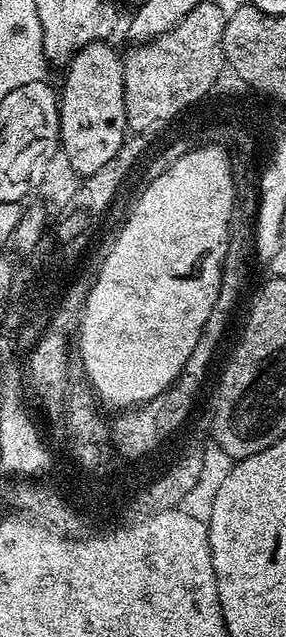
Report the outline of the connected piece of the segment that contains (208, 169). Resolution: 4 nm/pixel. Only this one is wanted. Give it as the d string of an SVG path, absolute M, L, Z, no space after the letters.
M204 146L195 148L192 152L185 153L183 157L177 158L167 172L160 177L150 181L146 185L147 189L139 196L139 201L131 208L131 213L127 216L127 221L123 224L123 229L119 232L119 237L111 244L111 249L107 252L107 257L102 257L99 264L99 276L92 286L83 314L80 318L77 329L79 336L79 346L77 342L77 356L83 361L84 374L91 386L95 396L104 404L107 403L111 410L133 409L140 404L146 404L153 397L169 387L171 383L181 374L182 367L193 354L193 346L197 346L197 338L201 338L205 322L217 302L219 287L223 281L223 270L227 264L227 253L229 251L229 241L231 236L231 211L235 208L235 180L231 177L231 164L227 161L227 156L222 147Z

